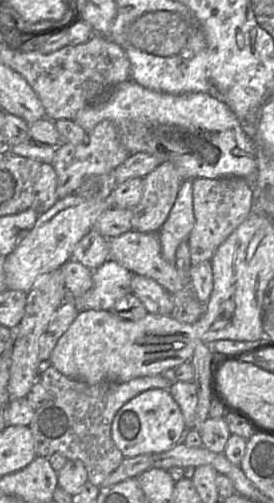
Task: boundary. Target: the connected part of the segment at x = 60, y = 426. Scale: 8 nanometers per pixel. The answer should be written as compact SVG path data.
M49 364L38 380L50 393L50 400L35 410L29 424L37 456L48 458L54 453L60 453L68 460L80 460L87 469L88 481L98 487L124 459L111 434L112 422L118 410L146 390L169 390L173 384L161 374L138 377L125 383L88 384L63 375Z

